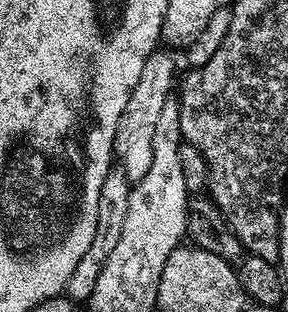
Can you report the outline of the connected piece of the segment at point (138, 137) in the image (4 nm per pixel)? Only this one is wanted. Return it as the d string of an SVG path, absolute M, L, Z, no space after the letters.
M155 49L148 57L144 65L144 73L140 73L140 81L136 81L136 89L132 97L128 97L128 105L124 105L124 113L120 115L120 125L116 129L114 153L123 173L132 185L138 183L140 177L144 177L144 173L148 173L148 168L152 165L152 136L156 133L160 112L176 87L175 52L170 49L162 50Z

